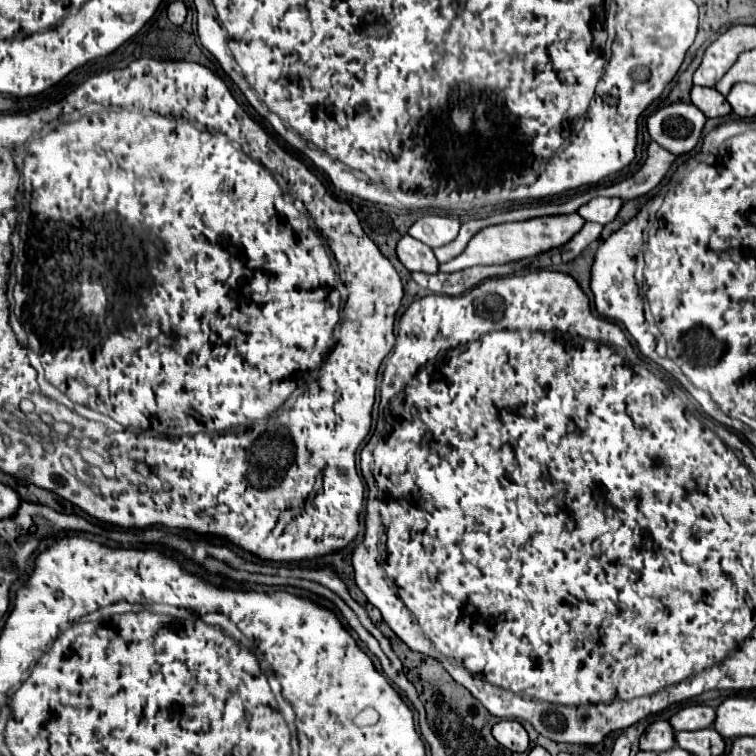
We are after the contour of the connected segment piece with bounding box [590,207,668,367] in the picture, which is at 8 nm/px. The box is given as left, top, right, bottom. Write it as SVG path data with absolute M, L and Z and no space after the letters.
M644 207L634 219L630 219L626 225L622 225L616 233L612 233L600 245L600 249L596 251L596 257L594 257L594 265L592 265L590 287L594 293L594 305L596 305L598 315L624 325L626 331L634 337L640 353L646 359L650 359L662 367L662 363L668 361L666 349L658 347L662 343L656 343L656 335L648 331L648 323L644 319L644 301L642 301L642 295L638 293L638 285L634 279L634 271L636 271L634 259L638 257L638 253L642 251L642 245L644 245L642 233L644 233L644 227L648 225L648 215L650 215L650 209Z

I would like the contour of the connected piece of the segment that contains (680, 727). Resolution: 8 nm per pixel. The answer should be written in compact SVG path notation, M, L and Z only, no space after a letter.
M690 705L680 709L676 715L672 715L670 723L674 731L698 731L706 729L714 723L716 711L708 705Z

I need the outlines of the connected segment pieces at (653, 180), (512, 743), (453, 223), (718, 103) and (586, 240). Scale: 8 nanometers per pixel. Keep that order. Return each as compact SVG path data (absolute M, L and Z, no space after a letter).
M650 143L650 147L647 147L647 158L640 169L632 174L634 178L626 179L618 185L610 185L610 195L606 197L620 197L628 201L646 195L666 177L674 159L676 159L674 153L666 151L658 143Z
M512 719L498 721L492 727L492 735L500 745L508 747L510 751L526 751L528 749L528 733L518 721L512 721Z
M426 215L408 229L408 235L436 249L454 241L458 235L458 229L460 229L460 221L456 219L440 217L440 215Z
M692 87L692 103L706 115L706 117L724 117L732 111L730 103L712 87Z
M586 223L586 227L578 235L574 235L574 239L570 239L570 243L566 243L566 247L564 247L564 263L576 259L592 241L598 241L602 229L604 227L600 223Z

